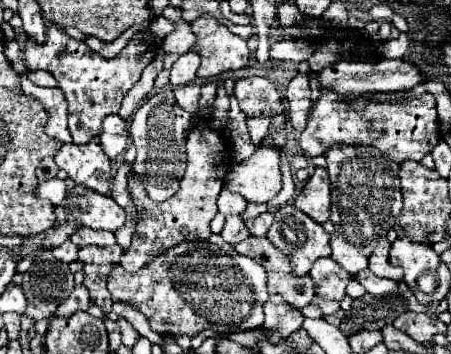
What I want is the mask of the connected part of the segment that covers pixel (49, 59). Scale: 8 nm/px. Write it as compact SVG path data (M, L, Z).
M49 26L45 30L45 42L39 44L29 38L23 46L23 58L29 70L47 70L59 82L67 102L69 102L69 132L73 144L81 146L91 142L101 134L101 122L109 114L117 114L125 92L141 78L141 72L157 56L157 46L145 42L143 32L137 32L119 56L105 60L101 54L93 52L85 42L71 38L63 28Z

